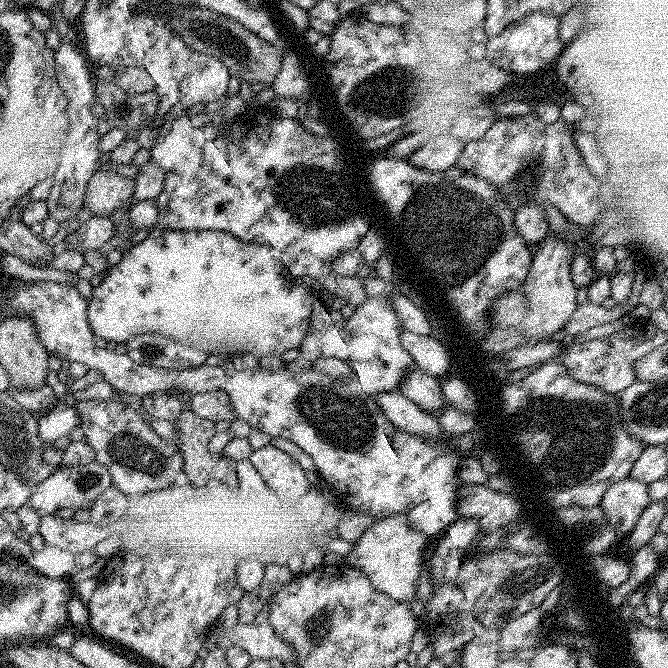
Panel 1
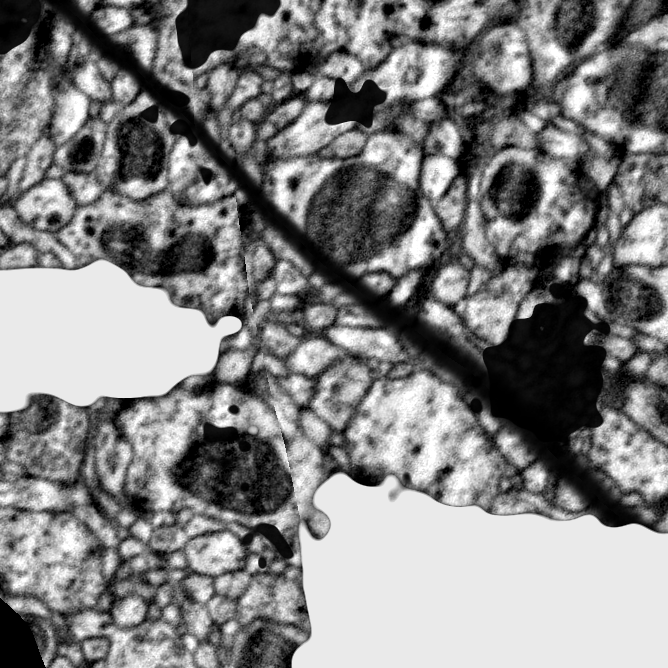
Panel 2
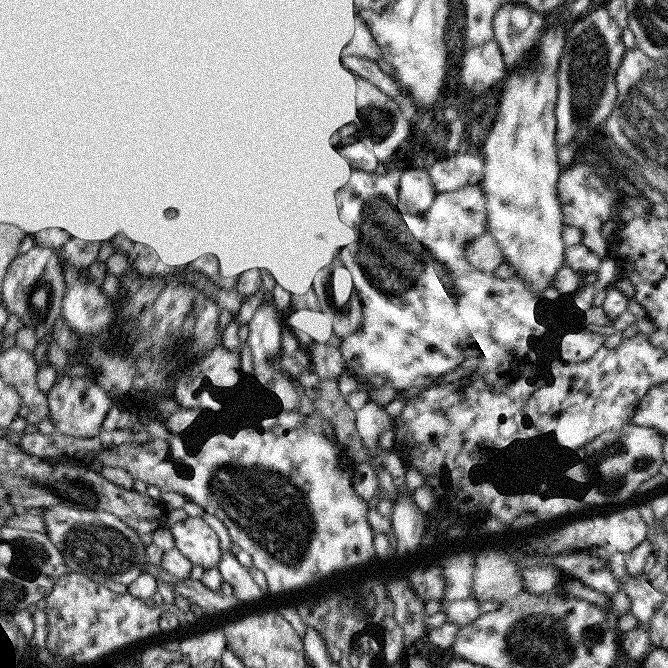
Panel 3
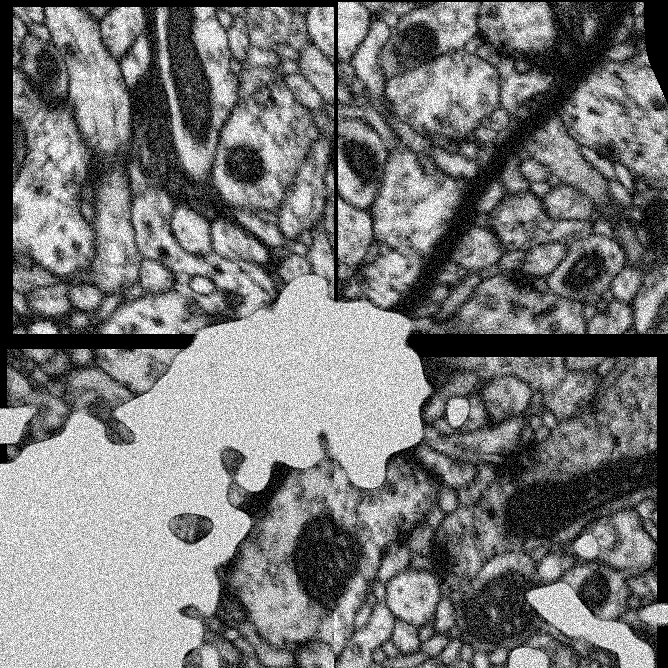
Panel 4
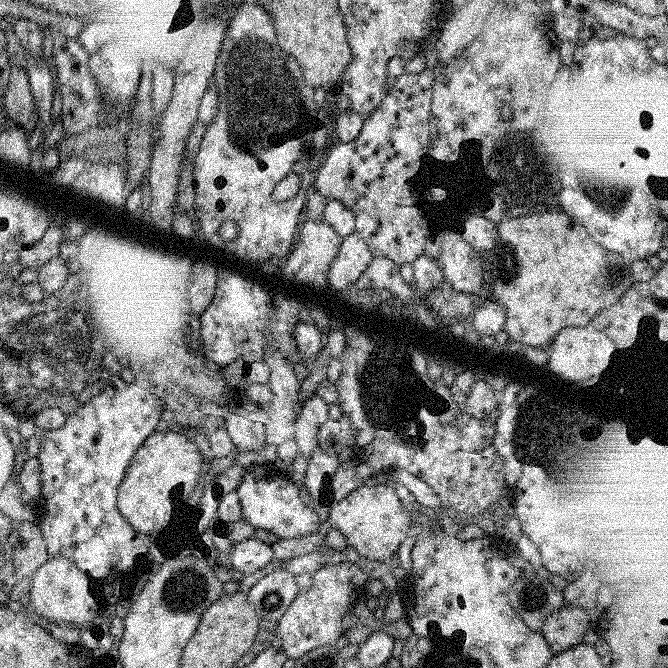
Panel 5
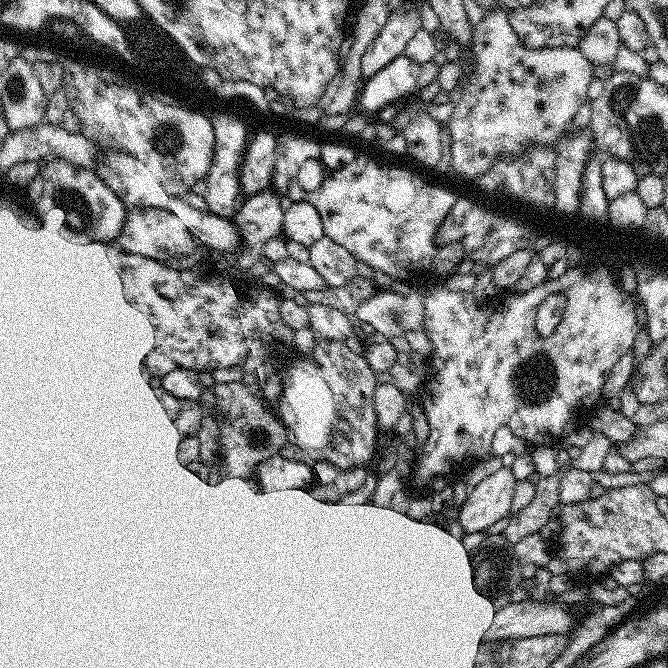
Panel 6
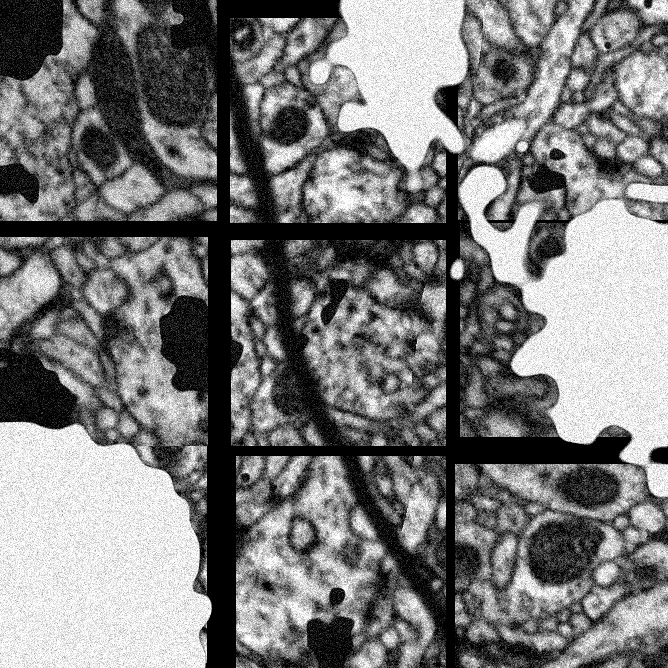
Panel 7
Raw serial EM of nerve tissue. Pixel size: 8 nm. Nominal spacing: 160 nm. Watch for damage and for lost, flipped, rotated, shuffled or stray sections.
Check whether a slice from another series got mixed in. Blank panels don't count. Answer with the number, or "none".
5

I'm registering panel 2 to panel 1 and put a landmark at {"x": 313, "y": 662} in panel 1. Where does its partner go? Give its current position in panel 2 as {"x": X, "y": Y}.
{"x": 24, "y": 608}

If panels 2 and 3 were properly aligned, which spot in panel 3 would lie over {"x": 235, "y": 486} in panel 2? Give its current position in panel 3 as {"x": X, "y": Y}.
{"x": 237, "y": 505}

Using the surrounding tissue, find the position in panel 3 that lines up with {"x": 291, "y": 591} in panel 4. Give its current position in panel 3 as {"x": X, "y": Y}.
{"x": 331, "y": 562}

